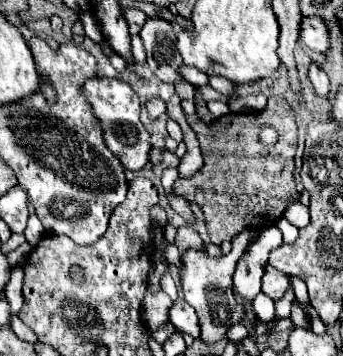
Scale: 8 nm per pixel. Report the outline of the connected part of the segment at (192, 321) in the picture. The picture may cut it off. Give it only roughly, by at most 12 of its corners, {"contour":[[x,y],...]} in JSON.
{"contour":[[182,299],[170,307],[178,331],[200,337],[196,311]]}

